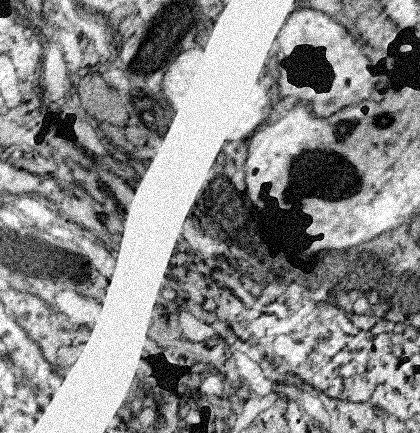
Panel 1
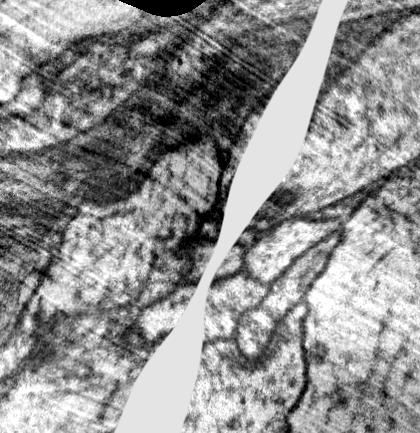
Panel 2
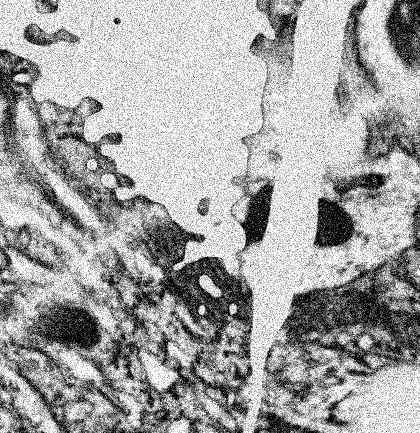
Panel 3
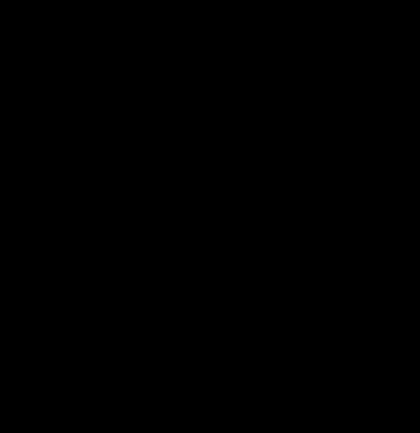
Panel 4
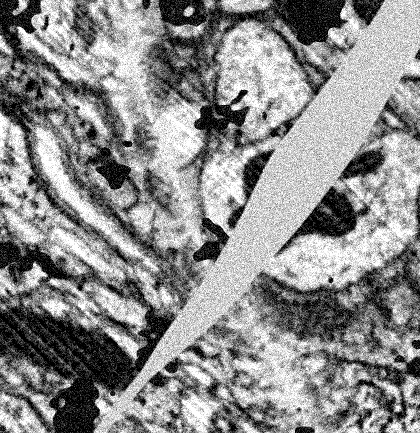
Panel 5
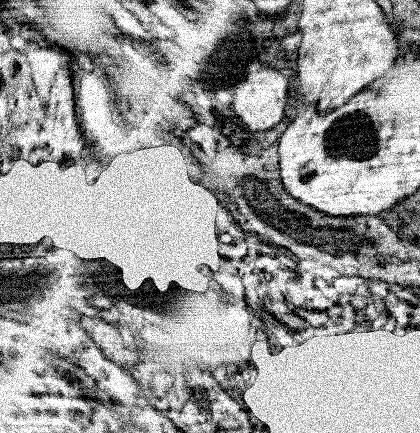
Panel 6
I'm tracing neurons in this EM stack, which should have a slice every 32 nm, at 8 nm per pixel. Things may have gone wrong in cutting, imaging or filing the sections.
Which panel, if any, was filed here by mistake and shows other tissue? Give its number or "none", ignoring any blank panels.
2

